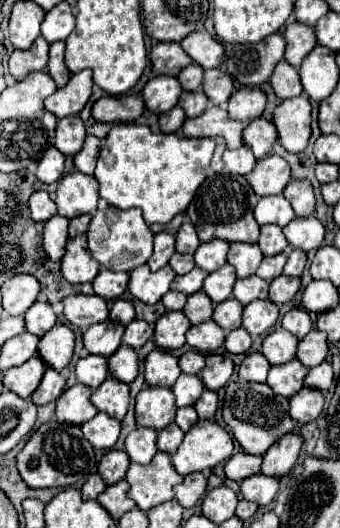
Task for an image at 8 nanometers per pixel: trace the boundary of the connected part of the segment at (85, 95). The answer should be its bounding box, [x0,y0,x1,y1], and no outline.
[45,69,93,119]

